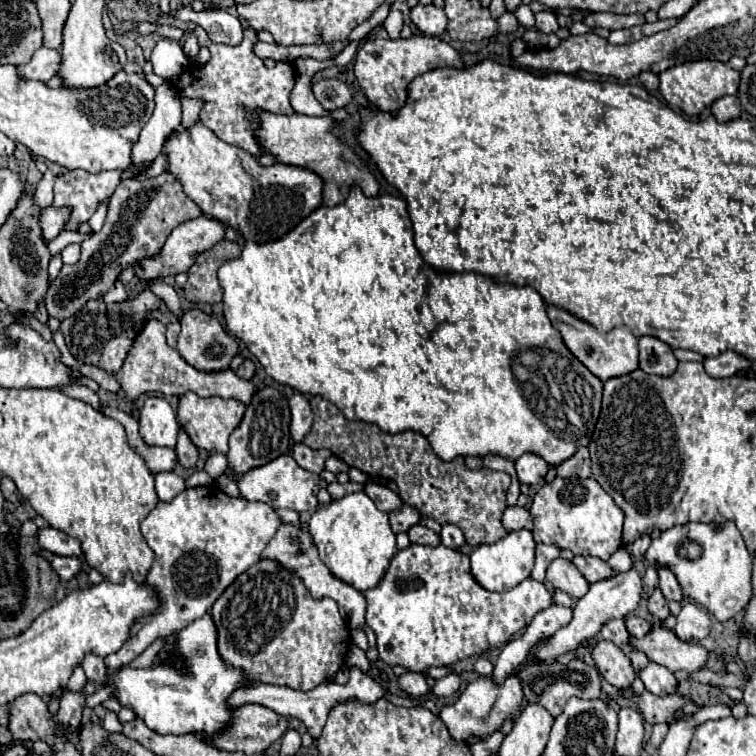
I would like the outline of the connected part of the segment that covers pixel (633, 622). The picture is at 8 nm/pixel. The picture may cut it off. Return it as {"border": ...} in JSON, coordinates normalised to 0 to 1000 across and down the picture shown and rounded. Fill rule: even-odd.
{"border":[[[832,813],[832,816],[827,819],[827,827],[829,827],[829,832],[832,832],[832,837],[835,837],[837,843],[851,843],[851,840],[856,840],[856,837],[864,832],[861,824],[856,824],[853,819],[840,816],[840,813]]]}

